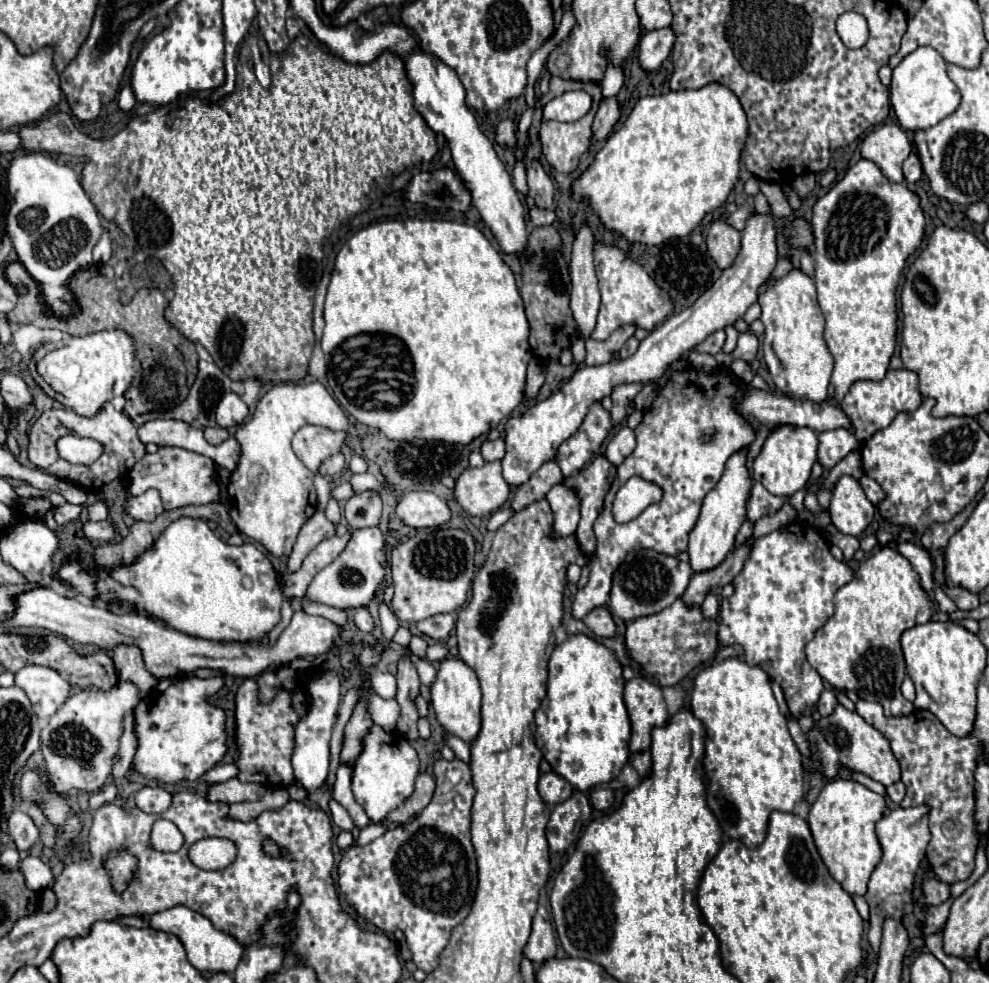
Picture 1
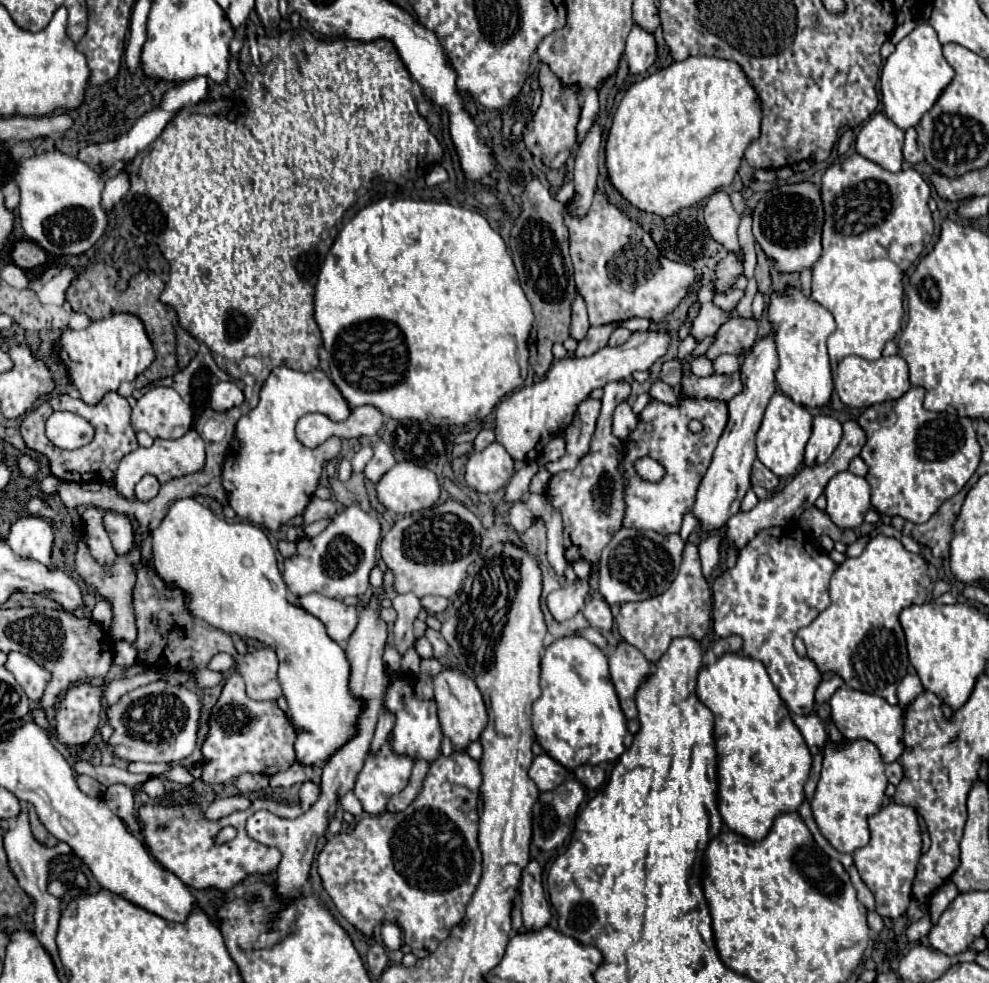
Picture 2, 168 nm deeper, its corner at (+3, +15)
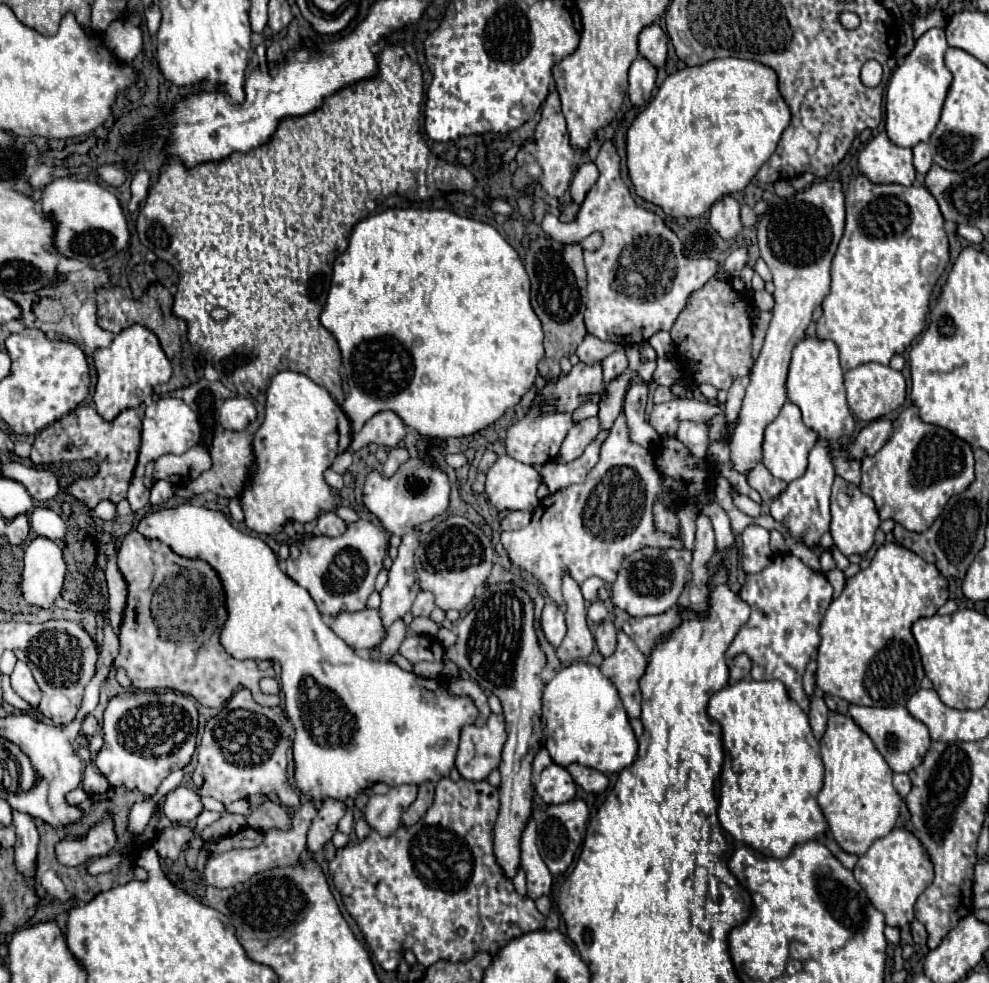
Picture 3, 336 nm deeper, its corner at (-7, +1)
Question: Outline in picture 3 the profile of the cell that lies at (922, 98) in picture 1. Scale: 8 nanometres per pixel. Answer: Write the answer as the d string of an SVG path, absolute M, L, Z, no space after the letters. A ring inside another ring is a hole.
M929 29L917 41L913 51L897 65L887 87L885 97L885 131L889 139L899 147L913 147L921 141L929 141L939 123L939 115L953 81L949 69L943 63L947 51L947 39L943 29Z

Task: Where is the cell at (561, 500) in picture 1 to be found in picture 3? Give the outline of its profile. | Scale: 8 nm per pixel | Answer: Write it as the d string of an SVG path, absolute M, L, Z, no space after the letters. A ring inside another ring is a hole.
M567 575L563 579L563 597L567 603L567 613L565 613L567 635L563 643L557 647L557 657L563 665L569 665L577 659L587 659L595 647L595 639L585 623L585 605L583 605L581 589Z

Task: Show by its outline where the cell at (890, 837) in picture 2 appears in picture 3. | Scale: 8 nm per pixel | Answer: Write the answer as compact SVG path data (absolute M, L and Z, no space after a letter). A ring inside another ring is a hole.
M893 829L889 835L877 839L869 851L859 857L853 873L859 885L865 889L869 901L885 915L887 925L903 927L915 919L913 905L933 881L933 863L929 863L925 849L913 833L905 829Z

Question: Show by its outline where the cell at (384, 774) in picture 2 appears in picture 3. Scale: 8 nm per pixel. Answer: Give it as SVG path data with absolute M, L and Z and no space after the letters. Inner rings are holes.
M397 785L391 787L387 795L371 795L367 801L367 807L363 811L365 821L371 829L375 829L379 835L393 835L401 825L401 809L409 807L413 799L417 797L415 785Z

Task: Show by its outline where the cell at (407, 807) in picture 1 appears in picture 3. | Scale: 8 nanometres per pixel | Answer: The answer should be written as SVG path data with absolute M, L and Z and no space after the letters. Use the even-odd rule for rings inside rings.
M431 781L419 785L417 799L411 803L411 807L409 807L409 809L403 813L403 817L401 817L401 821L403 821L405 827L417 823L417 821L425 815L425 811L427 811L427 809L431 807L431 803L433 803L433 795L435 795L435 785L433 785Z

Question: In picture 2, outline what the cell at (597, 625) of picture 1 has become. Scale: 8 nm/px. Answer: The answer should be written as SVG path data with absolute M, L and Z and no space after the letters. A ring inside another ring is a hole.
M591 595L585 603L585 609L583 609L587 621L591 623L591 627L607 633L613 625L613 615L611 615L611 609L609 605L605 603L605 599L601 595Z

